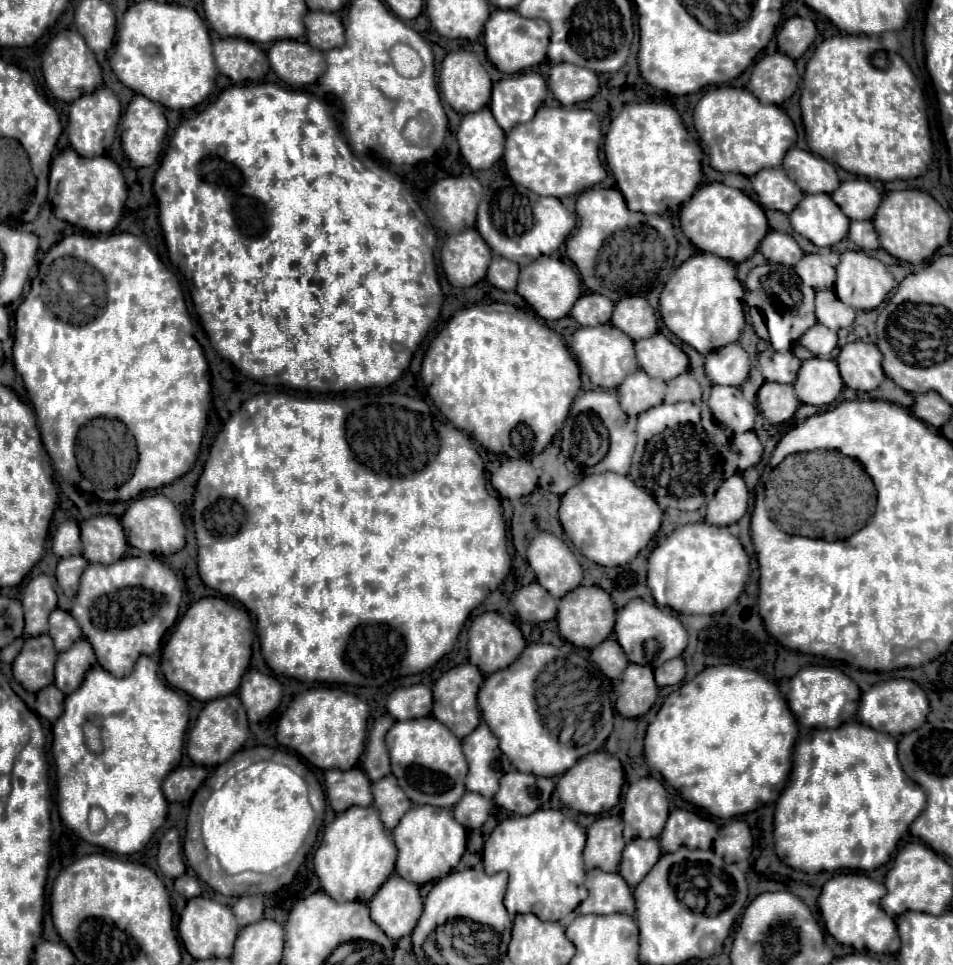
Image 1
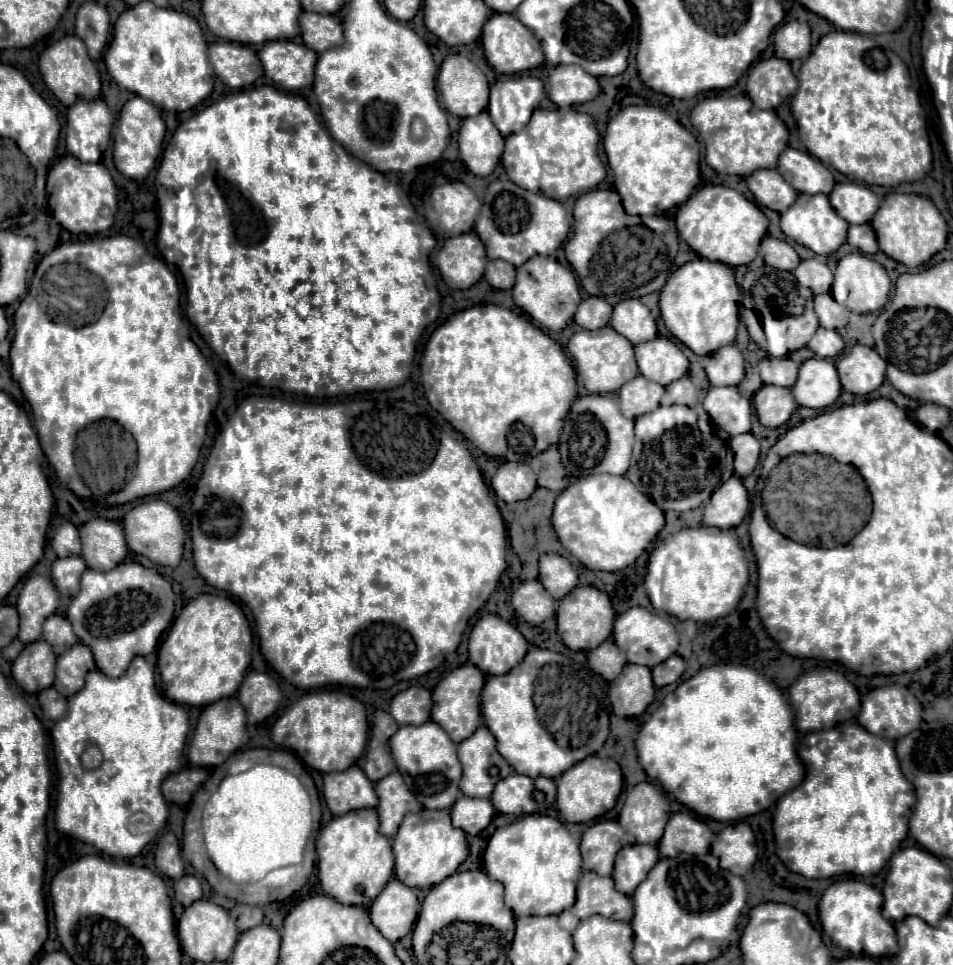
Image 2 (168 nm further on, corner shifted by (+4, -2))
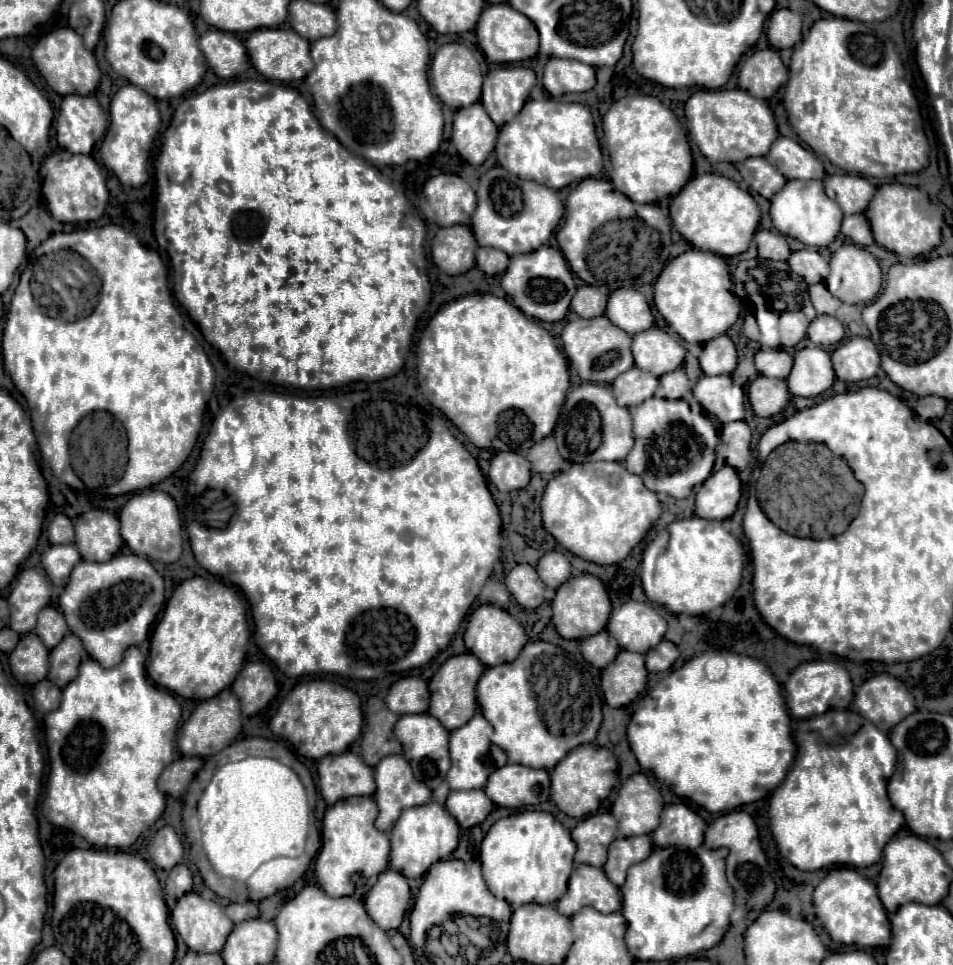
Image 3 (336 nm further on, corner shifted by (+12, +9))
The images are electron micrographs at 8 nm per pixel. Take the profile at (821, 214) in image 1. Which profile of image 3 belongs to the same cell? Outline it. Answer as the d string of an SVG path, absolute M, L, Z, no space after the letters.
M800 179L788 181L784 185L784 189L780 193L776 193L776 197L770 199L770 203L772 203L770 217L772 217L774 227L782 235L796 237L804 245L828 247L840 233L840 223L844 217L842 209L840 209L840 205L836 205L836 201L832 201L824 193L822 181L800 181Z

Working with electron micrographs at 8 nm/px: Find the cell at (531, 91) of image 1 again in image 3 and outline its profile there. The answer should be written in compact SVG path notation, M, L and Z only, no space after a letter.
M501 65L486 73L482 105L500 127L516 117L536 83L534 71L524 66Z

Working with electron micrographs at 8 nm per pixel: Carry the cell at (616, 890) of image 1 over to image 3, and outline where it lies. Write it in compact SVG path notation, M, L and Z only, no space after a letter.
M578 865L568 881L568 891L556 903L558 911L566 917L582 907L594 907L600 913L614 913L622 907L620 889L608 881L602 869L592 865Z

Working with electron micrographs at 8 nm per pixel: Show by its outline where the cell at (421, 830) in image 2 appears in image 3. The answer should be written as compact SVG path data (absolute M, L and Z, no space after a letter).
M428 801L428 805L418 805L412 809L404 809L404 813L398 817L396 825L390 831L390 867L398 873L404 873L408 879L422 877L432 863L444 861L450 857L450 853L458 847L458 835L460 827L456 825L456 819L446 813L444 805L436 801Z

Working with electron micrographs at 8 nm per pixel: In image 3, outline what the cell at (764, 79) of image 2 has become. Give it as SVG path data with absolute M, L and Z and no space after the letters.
M772 47L746 57L738 75L738 85L756 99L770 99L786 81L788 71Z

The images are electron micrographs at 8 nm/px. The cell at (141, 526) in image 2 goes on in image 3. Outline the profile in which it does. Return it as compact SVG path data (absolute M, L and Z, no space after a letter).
M144 491L130 497L120 511L120 533L136 555L146 555L162 563L174 563L182 555L182 525L178 507L174 499L164 491Z

